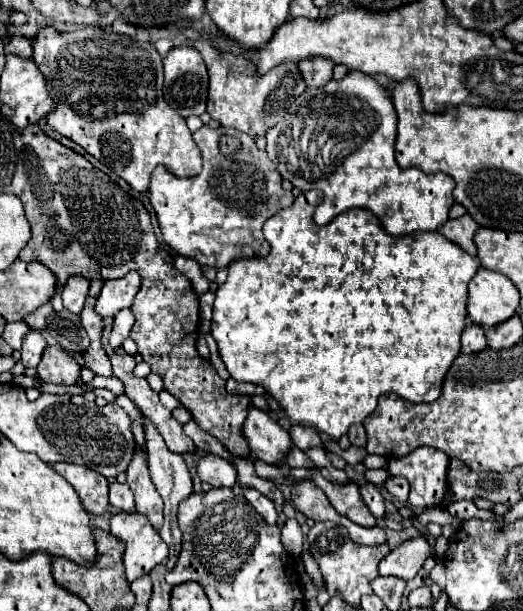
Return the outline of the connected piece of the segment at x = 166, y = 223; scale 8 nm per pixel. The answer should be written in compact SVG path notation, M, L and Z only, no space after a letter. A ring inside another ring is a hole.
M204 124L202 130L198 130L194 134L194 140L196 140L196 144L202 152L202 160L204 160L204 168L198 176L176 178L164 166L158 166L152 172L148 196L150 196L150 204L156 212L164 242L180 256L192 258L200 266L212 266L212 268L228 268L236 258L250 258L250 256L264 258L270 252L270 246L268 246L266 238L262 236L262 224L268 220L268 216L276 214L282 208L292 206L292 202L294 202L292 192L282 188L282 176L276 170L276 164L266 156L264 150L258 150L258 146L252 138L248 138L246 134L240 134L238 130L232 130L232 128L212 130L210 126ZM222 136L236 136L242 144L240 150L236 150L230 156L222 154L220 152Z

